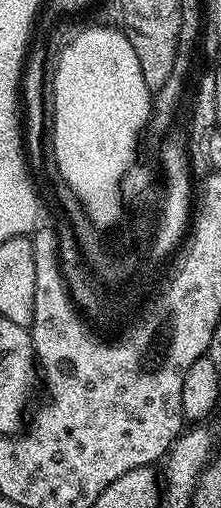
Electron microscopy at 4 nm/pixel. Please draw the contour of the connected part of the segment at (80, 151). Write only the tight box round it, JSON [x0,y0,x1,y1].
[50,27,153,222]

